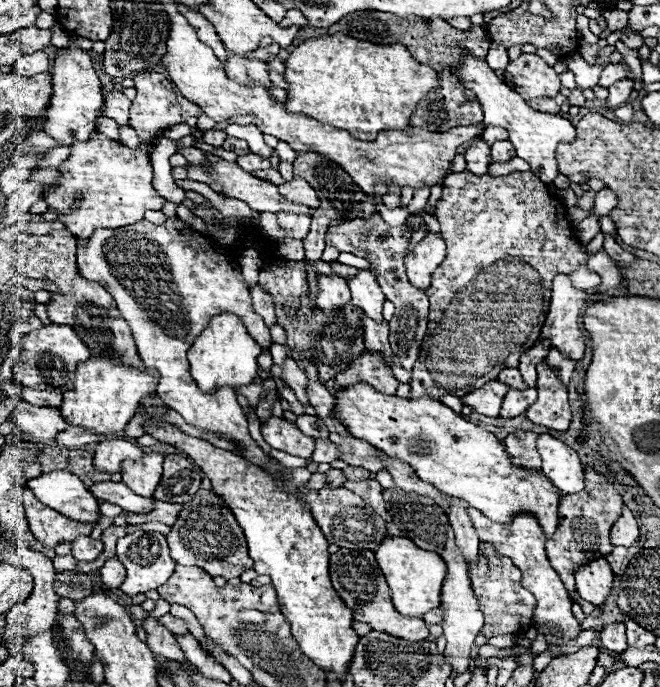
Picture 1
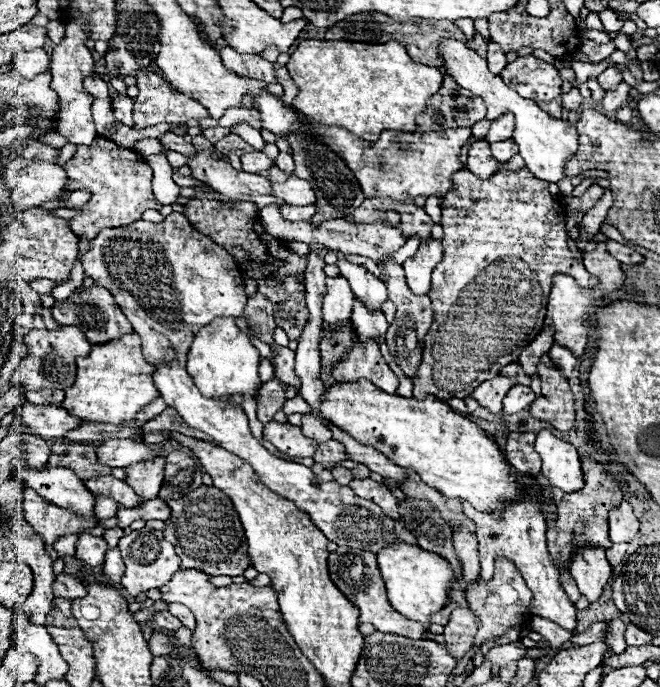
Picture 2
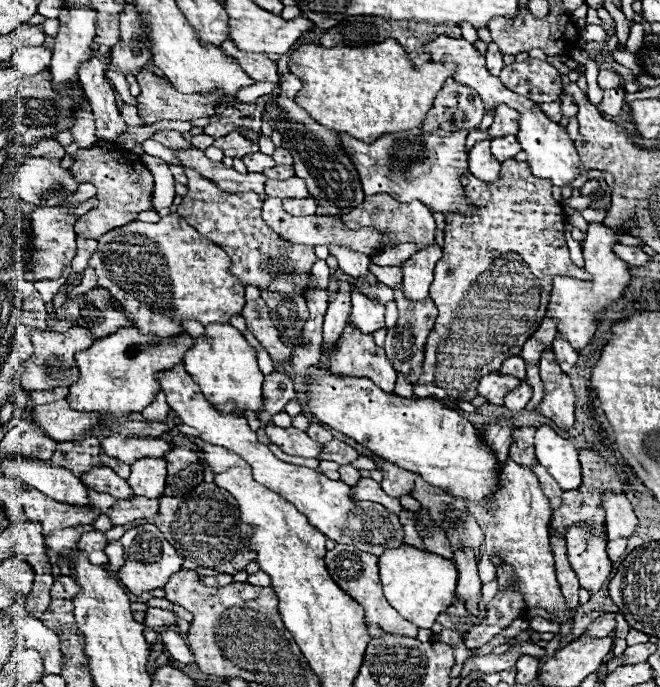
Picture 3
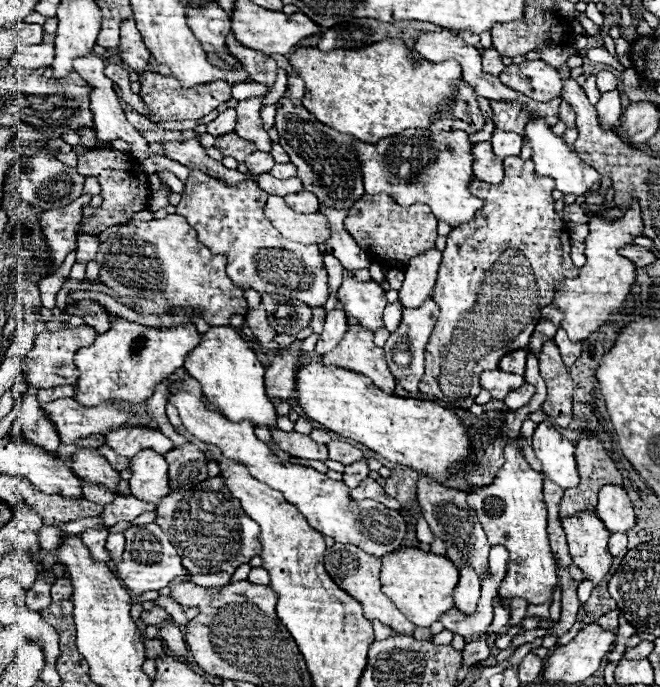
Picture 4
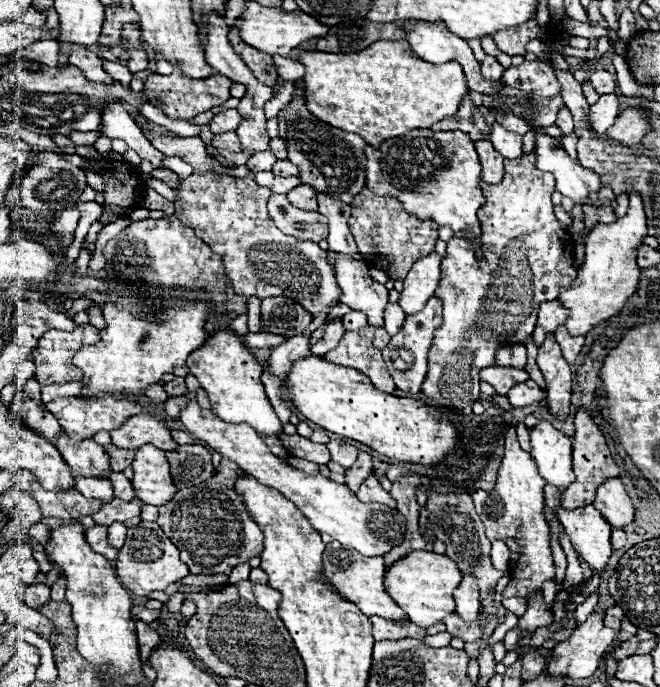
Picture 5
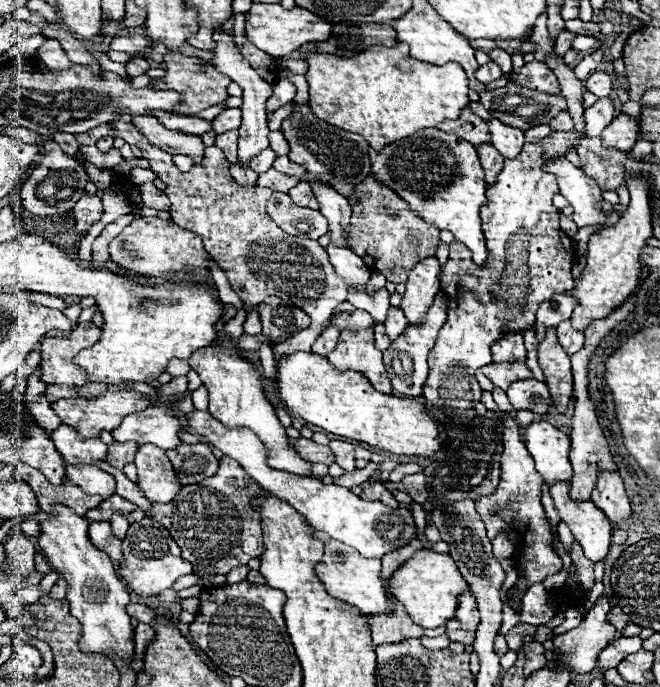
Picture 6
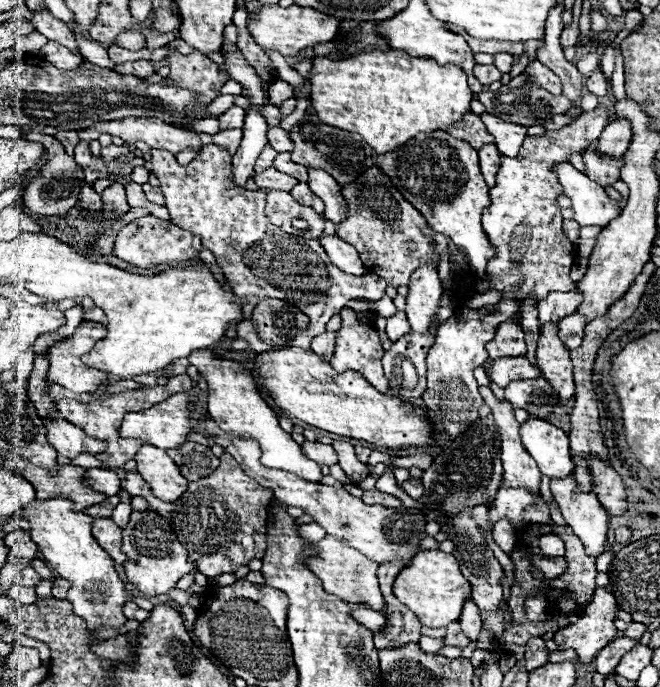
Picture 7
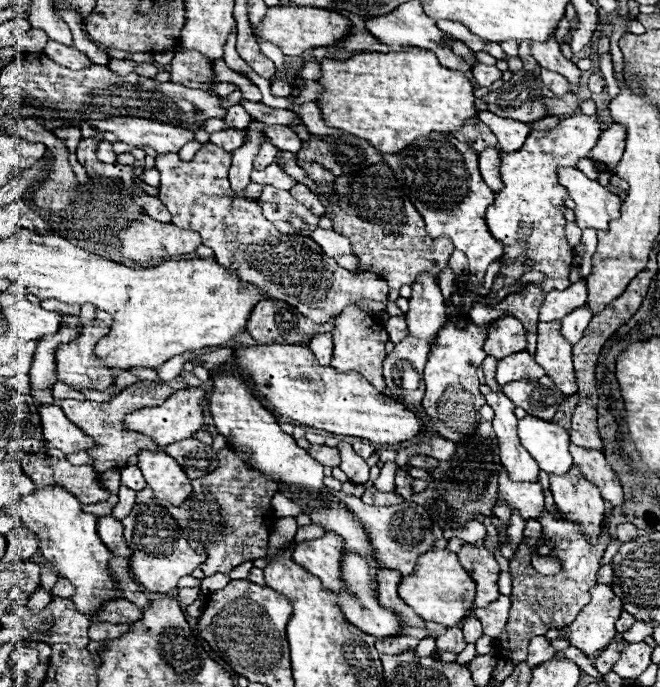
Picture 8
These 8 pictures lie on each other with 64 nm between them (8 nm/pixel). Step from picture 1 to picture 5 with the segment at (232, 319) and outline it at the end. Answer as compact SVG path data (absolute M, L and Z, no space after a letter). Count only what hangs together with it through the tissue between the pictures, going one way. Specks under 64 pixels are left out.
M214 330L210 332L208 340L194 350L186 366L190 374L194 374L200 382L200 386L208 392L208 398L212 402L212 412L230 424L242 424L248 422L254 430L266 432L270 436L278 436L282 432L282 422L278 420L274 408L270 406L270 400L264 392L262 384L262 364L250 354L248 346L242 342L238 334L232 330Z

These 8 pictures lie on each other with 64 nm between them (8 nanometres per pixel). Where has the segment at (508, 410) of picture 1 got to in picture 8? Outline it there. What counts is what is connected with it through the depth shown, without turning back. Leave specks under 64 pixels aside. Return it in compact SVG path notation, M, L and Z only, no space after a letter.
M548 376L538 380L518 380L502 386L504 394L520 408L524 408L530 416L552 420L558 406L562 404L562 392L552 384Z

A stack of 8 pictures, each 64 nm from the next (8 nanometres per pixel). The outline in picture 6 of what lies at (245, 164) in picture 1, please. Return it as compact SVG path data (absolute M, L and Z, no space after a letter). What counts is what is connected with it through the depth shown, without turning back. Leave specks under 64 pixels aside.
M266 148L264 152L260 152L256 158L252 158L250 160L250 168L254 170L254 172L266 172L266 170L270 170L272 168L272 162L276 160L276 152L272 150L272 148Z

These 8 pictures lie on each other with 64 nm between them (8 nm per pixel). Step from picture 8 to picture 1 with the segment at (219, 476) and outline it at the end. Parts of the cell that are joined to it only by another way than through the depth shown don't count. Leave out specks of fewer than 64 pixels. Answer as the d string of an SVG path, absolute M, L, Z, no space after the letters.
M198 490L192 502L184 504L180 518L172 526L168 534L168 546L172 558L184 566L198 566L206 570L210 576L224 578L240 578L244 570L252 568L252 558L248 556L246 538L236 524L236 518L228 508L224 508L224 500L218 498L210 490Z

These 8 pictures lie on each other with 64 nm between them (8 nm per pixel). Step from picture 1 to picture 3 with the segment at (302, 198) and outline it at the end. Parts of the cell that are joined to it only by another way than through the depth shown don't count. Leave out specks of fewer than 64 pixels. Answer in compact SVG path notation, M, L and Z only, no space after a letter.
M292 176L292 178L288 178L288 180L268 178L265 184L265 192L270 197L280 197L282 200L310 196L304 180L300 180L298 176Z

